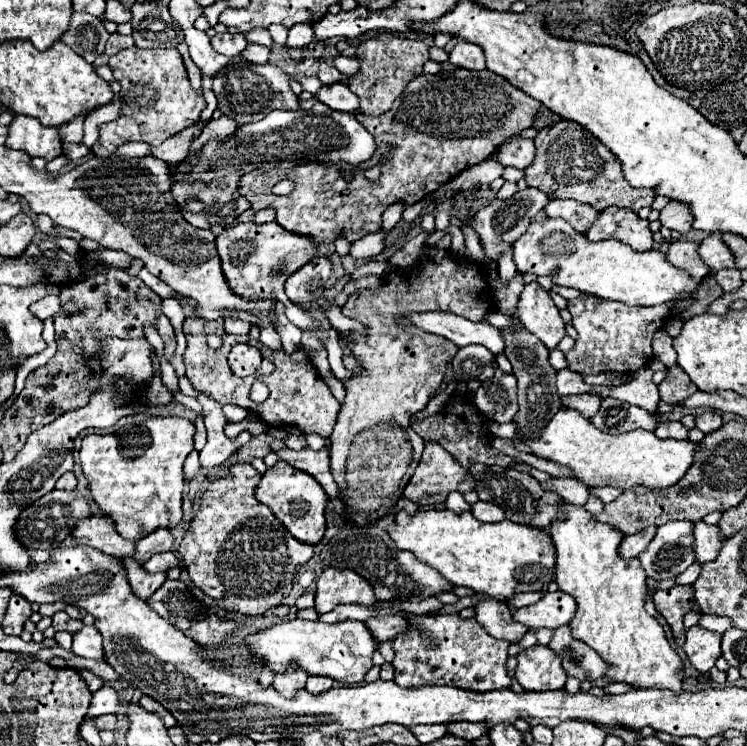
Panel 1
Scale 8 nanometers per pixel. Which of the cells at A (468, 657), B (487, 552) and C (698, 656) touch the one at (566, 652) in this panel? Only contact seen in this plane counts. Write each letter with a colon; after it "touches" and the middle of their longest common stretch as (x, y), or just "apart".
A: apart
B: apart
C: apart

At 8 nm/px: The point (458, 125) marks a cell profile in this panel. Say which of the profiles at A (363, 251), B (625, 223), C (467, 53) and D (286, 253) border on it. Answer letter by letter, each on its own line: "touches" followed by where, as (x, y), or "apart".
A: touches (365, 235)
B: apart
C: touches (469, 69)
D: touches (296, 231)

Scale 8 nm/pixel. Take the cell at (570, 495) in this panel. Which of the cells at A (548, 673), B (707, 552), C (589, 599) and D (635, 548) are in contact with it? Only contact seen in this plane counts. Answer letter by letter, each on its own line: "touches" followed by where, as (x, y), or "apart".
A: apart
B: apart
C: touches (571, 503)
D: apart

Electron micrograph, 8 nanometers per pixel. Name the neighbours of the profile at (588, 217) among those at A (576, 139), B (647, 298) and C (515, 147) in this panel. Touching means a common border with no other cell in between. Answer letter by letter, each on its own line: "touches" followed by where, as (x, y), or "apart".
A: touches (577, 201)
B: touches (568, 222)
C: apart

